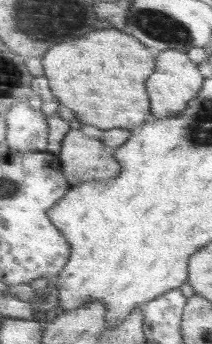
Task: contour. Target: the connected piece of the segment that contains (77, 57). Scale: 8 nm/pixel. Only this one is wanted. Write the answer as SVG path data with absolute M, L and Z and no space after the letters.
M116 27L98 29L84 38L68 40L68 42L62 42L60 46L54 46L50 54L43 59L46 64L44 71L50 80L53 94L57 99L62 100L62 106L72 108L84 120L82 124L89 124L102 130L124 128L136 131L150 114L146 80L154 72L156 60L154 60L152 50L132 36L128 36L124 30L118 30Z

